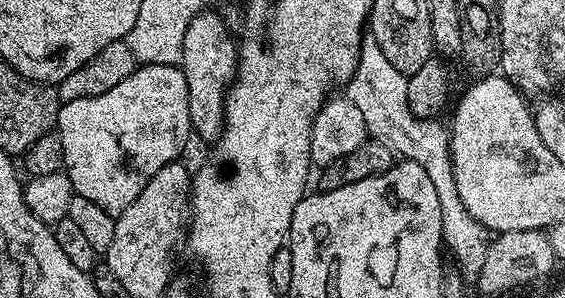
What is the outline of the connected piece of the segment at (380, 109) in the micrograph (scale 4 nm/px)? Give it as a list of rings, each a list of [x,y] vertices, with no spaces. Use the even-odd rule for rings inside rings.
[[[371,33],[366,34],[362,38],[361,43],[361,51],[360,51],[360,57],[357,59],[357,65],[356,65],[356,71],[352,75],[352,77],[349,79],[349,82],[346,84],[345,87],[345,95],[346,98],[349,98],[350,101],[352,101],[353,105],[358,106],[359,110],[361,110],[363,114],[363,121],[367,124],[367,129],[370,138],[377,139],[383,141],[385,144],[387,144],[392,150],[399,154],[404,159],[409,159],[415,161],[416,164],[419,164],[423,167],[423,169],[426,170],[427,175],[429,178],[431,178],[431,181],[434,182],[435,186],[435,193],[438,194],[439,198],[439,205],[440,205],[440,213],[441,213],[441,236],[442,236],[442,242],[444,243],[444,246],[446,247],[446,250],[449,252],[451,251],[454,259],[457,261],[456,266],[458,267],[458,270],[461,271],[461,273],[467,277],[476,277],[476,275],[482,271],[483,264],[484,264],[484,258],[487,257],[487,249],[489,248],[489,241],[491,238],[491,232],[488,227],[485,227],[481,222],[475,221],[473,217],[471,217],[471,213],[469,210],[466,209],[466,207],[463,205],[463,201],[459,198],[459,191],[457,189],[457,186],[455,184],[455,175],[454,175],[454,165],[451,161],[451,155],[450,155],[450,130],[448,129],[448,126],[445,124],[445,126],[441,125],[441,121],[436,119],[420,119],[417,116],[415,116],[413,113],[410,112],[410,106],[407,104],[407,79],[408,76],[403,75],[399,73],[397,69],[393,65],[391,65],[391,61],[387,60],[387,57],[384,56],[383,51],[379,48],[378,42],[375,41],[373,35]]]

